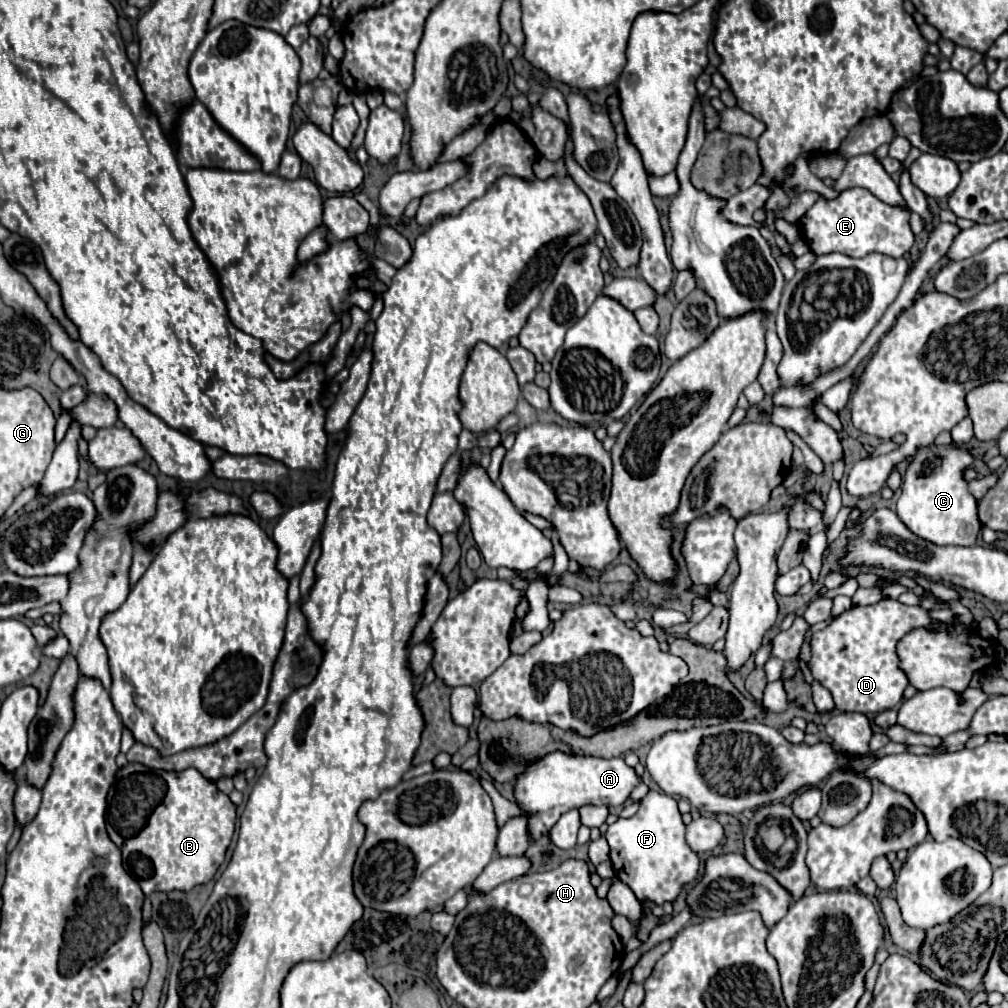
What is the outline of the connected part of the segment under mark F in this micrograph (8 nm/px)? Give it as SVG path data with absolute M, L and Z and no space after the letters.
M650 791L642 801L636 815L624 819L618 817L616 823L608 825L606 841L610 845L610 861L616 877L626 883L642 905L642 919L650 915L646 901L656 905L674 903L684 885L690 885L700 879L702 861L698 853L688 849L686 843L686 825L682 813L678 811L676 799L666 793Z

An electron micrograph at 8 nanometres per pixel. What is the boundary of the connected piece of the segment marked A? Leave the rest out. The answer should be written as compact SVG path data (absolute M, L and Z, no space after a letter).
M552 753L544 759L532 763L526 773L516 779L516 799L518 803L532 813L528 817L528 831L532 839L538 839L558 821L558 817L570 809L578 809L588 803L606 805L606 807L622 807L634 787L642 779L636 775L632 767L624 763L622 757L614 759L598 759L598 757L578 757L566 753Z

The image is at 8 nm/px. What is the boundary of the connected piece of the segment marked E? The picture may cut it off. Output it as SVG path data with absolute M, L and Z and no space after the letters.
M846 189L838 199L818 201L802 219L802 237L816 255L844 253L848 257L866 257L868 253L884 253L888 257L904 257L914 243L908 225L910 213L890 207L876 199L868 189Z

